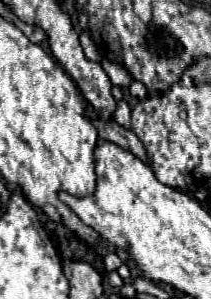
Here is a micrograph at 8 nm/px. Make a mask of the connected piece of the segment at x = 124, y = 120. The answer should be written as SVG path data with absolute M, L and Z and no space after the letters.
M122 99L122 101L118 101L116 111L114 111L114 119L116 119L122 127L130 129L130 107L128 107L128 103L126 103L124 99Z

